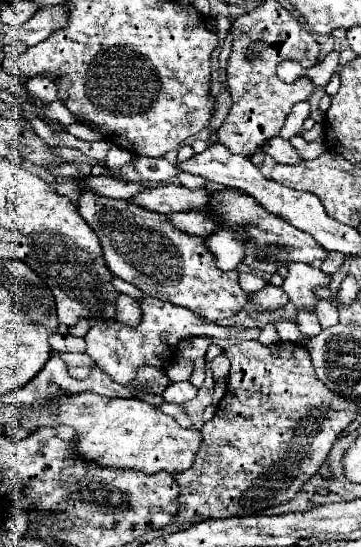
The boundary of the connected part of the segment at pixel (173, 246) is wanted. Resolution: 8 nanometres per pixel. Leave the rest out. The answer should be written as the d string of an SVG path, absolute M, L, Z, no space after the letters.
M80 191L78 197L78 211L80 215L86 219L86 223L94 229L94 233L98 235L102 249L104 249L104 259L108 269L112 269L112 273L132 285L136 285L140 291L144 291L150 297L156 299L164 299L172 305L180 305L180 307L188 307L190 311L196 311L198 315L204 315L206 319L218 321L218 319L230 319L236 313L244 311L246 307L250 311L276 311L282 309L288 301L286 293L282 287L274 287L272 289L262 289L256 293L248 293L242 291L242 287L238 285L238 271L222 271L216 265L216 257L210 253L210 249L204 245L202 237L192 237L184 231L180 231L178 227L174 227L168 221L168 215L160 215L154 213L146 207L134 205L132 201L114 201L108 197L102 197L98 193L92 191Z

